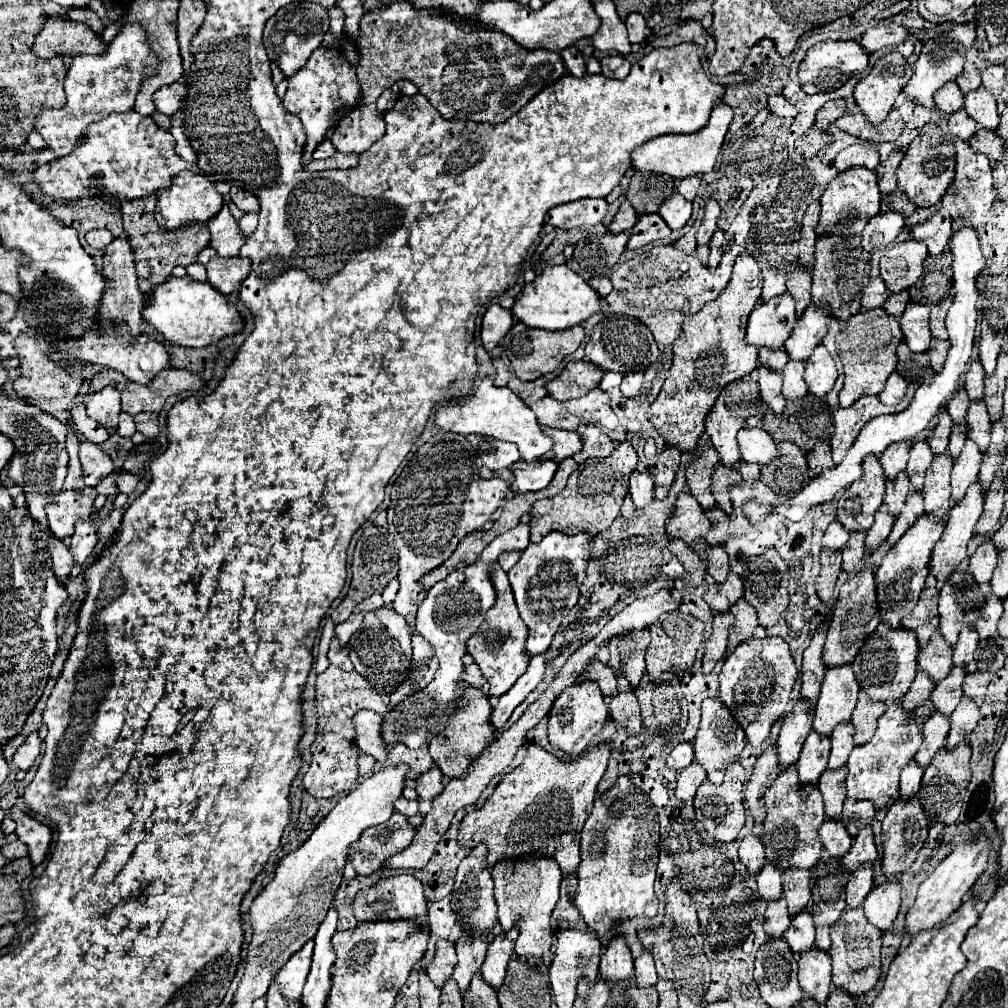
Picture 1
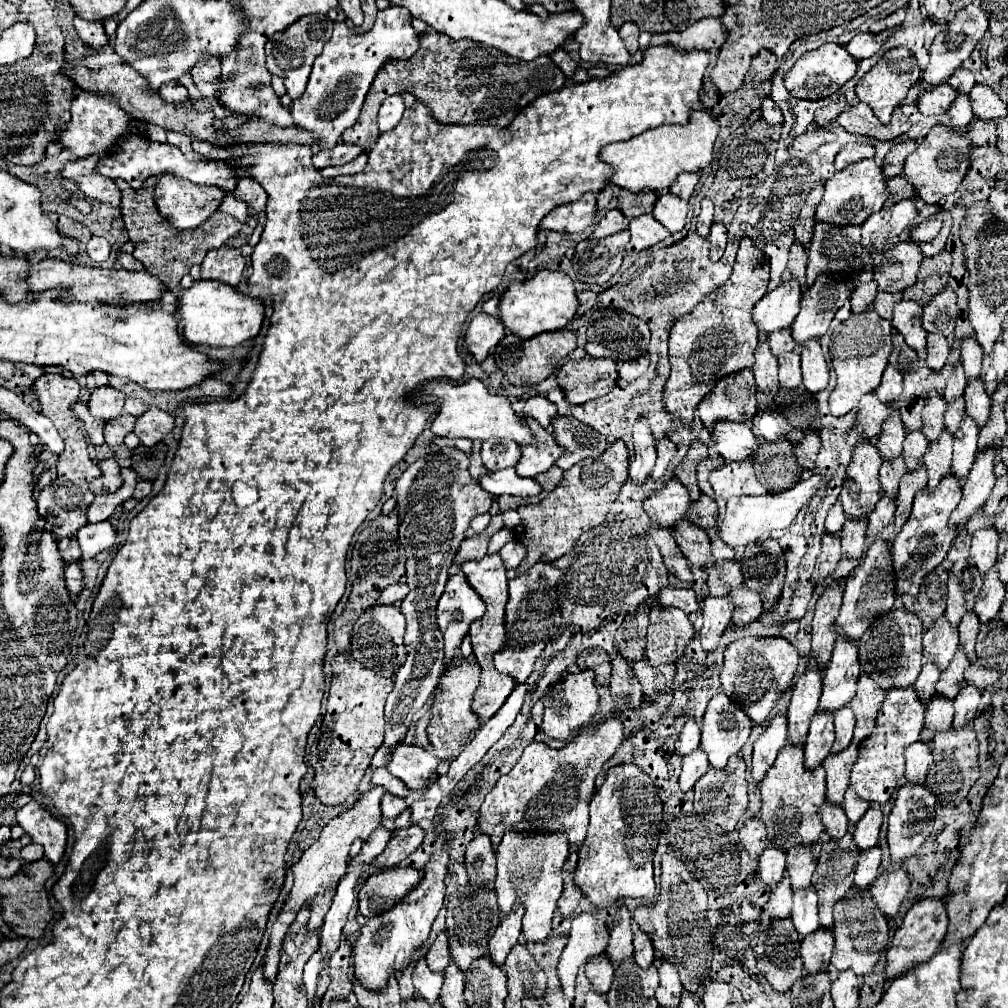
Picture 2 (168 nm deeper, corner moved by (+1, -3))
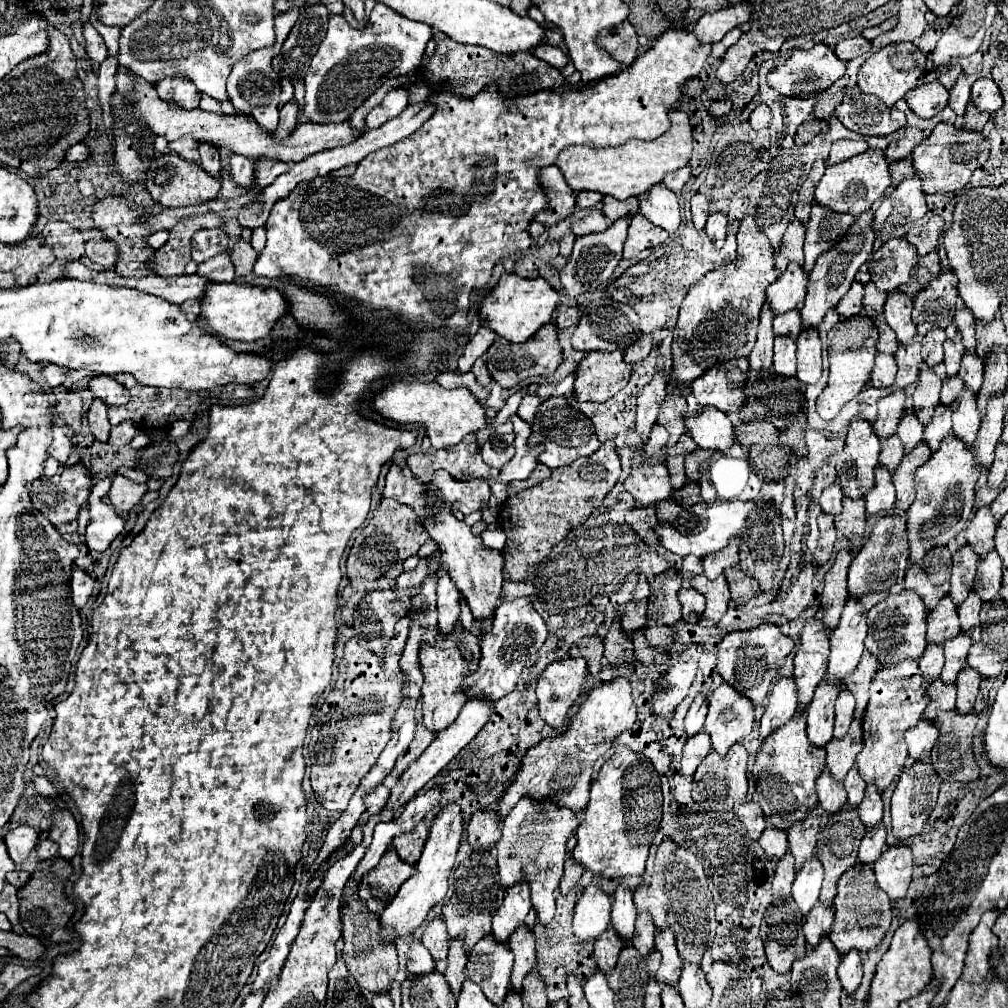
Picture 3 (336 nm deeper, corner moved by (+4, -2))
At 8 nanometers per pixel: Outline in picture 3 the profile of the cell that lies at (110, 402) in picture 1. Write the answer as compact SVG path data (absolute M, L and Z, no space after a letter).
M97 375L89 381L89 391L109 407L121 407L129 401L129 391L109 375Z

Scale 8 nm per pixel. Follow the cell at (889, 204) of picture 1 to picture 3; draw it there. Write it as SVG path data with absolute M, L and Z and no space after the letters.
M907 157L907 159L903 159L903 161L891 163L891 165L889 165L889 173L891 173L891 181L893 181L891 189L895 189L895 187L897 187L901 181L905 181L907 177L913 177L913 175L915 175L915 169L913 169L913 165L911 165L911 157Z

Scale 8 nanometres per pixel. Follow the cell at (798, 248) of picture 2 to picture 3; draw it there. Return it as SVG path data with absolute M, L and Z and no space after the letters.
M793 219L783 235L781 257L787 261L795 261L795 263L803 265L803 237L805 237L805 227Z

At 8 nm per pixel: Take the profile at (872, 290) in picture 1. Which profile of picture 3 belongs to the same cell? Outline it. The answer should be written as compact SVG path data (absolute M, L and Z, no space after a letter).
M859 281L851 283L851 289L845 293L845 297L839 301L837 305L837 313L843 317L853 317L859 315L863 311L863 293L865 293L865 285Z

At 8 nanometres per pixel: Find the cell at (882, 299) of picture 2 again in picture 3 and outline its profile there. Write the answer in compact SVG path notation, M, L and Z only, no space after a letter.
M867 283L865 285L865 297L863 297L863 309L871 319L877 319L883 313L883 305L885 305L887 293L877 291L875 283Z

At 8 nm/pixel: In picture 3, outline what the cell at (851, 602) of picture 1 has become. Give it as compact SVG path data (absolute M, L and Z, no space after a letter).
M883 517L871 531L867 543L861 547L861 551L855 555L847 585L849 585L849 597L857 599L865 607L865 611L881 599L887 599L889 595L899 595L903 589L903 577L907 571L907 557L909 557L909 541L905 533L905 517Z

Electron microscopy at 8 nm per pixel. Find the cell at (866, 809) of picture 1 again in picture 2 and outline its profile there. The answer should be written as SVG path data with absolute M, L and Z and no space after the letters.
M848 788L846 796L844 796L844 802L842 802L842 808L844 808L850 824L856 824L864 816L864 812L870 808L870 802L858 798L856 792L852 788Z

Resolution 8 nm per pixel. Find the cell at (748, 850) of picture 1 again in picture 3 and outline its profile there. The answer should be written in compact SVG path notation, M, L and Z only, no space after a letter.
M753 801L743 803L743 805L737 809L737 817L739 817L741 825L745 827L747 835L749 835L751 839L755 839L755 841L761 837L761 833L763 833L765 827L767 827L765 817L761 815L761 807L759 807L757 803L753 803Z

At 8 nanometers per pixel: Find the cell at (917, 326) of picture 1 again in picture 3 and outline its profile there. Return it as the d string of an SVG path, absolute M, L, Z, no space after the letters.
M901 291L889 293L889 299L885 303L885 319L887 319L889 327L897 333L899 343L903 343L903 345L913 343L913 337L917 333L917 327L911 319L911 311L913 311L913 303L911 303L909 295L905 295Z

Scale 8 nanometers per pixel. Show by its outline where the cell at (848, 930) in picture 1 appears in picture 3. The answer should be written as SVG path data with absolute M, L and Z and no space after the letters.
M857 863L847 873L841 875L837 883L837 897L833 901L833 911L835 921L829 939L833 941L839 955L847 955L851 949L857 949L859 953L869 953L877 949L891 925L891 901L877 887L871 865Z

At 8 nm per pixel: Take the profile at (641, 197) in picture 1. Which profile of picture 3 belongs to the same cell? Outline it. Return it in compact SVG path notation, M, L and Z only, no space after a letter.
M611 195L603 197L603 213L611 221L627 217L627 215L635 215L637 207L639 207L639 197L629 197L625 201L617 201Z

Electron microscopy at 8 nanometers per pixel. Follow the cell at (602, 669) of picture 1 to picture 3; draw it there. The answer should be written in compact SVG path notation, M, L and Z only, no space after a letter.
M585 637L579 639L571 651L571 657L583 657L589 665L589 673L591 677L599 677L601 671L601 659L603 659L603 641L599 637Z

